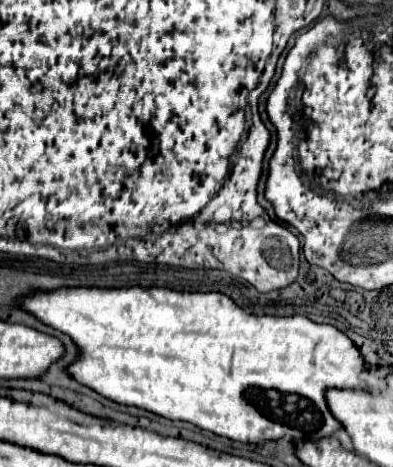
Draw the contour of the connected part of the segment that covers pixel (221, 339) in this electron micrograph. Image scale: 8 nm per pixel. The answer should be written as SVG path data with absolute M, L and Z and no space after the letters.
M60 288L54 292L38 292L32 298L26 298L22 302L24 310L34 314L40 322L68 334L80 348L80 360L68 368L68 372L84 386L96 390L98 394L126 406L138 406L148 412L160 414L168 420L184 420L192 422L198 428L210 430L218 436L226 436L230 440L246 442L246 444L260 444L268 440L320 440L334 436L336 430L342 430L342 424L332 416L328 402L326 402L326 390L328 388L360 388L360 390L372 390L360 376L368 372L368 366L364 362L362 352L356 348L356 344L338 328L330 324L316 324L304 316L290 316L290 318L274 318L274 316L252 316L238 308L226 294L220 292L206 292L206 294L190 294L190 292L176 292L168 288Z

